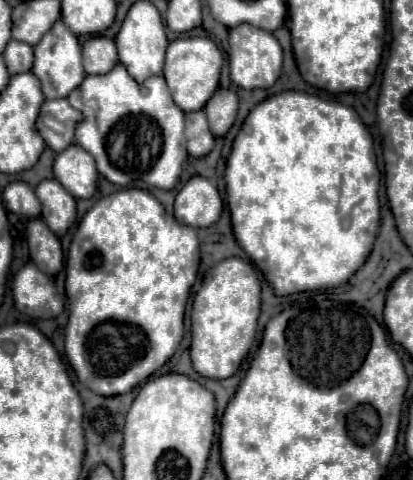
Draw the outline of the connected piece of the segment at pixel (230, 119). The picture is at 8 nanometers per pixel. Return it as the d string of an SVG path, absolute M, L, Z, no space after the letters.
M218 89L214 97L204 107L204 113L210 121L210 129L216 137L222 137L228 133L228 129L234 125L238 111L238 95L230 89Z

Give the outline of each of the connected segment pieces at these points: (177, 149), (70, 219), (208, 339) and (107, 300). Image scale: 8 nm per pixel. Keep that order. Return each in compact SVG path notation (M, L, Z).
M118 63L110 73L104 75L86 75L82 85L68 95L68 101L78 109L84 119L76 125L76 143L86 149L100 171L114 185L146 185L156 189L172 189L180 177L182 163L188 157L184 151L184 113L170 101L166 81L162 75L152 75L142 85L138 85Z
M44 179L36 187L36 195L42 203L42 219L56 233L64 235L76 219L76 199L58 185L54 179Z
M238 257L216 263L206 271L192 307L190 357L196 373L210 379L232 377L252 347L260 315L260 279L254 265Z
M122 189L102 197L80 219L66 259L66 297L70 319L64 331L66 355L78 381L104 397L128 393L160 369L184 335L184 311L200 263L196 231L178 225L162 203L144 189Z

